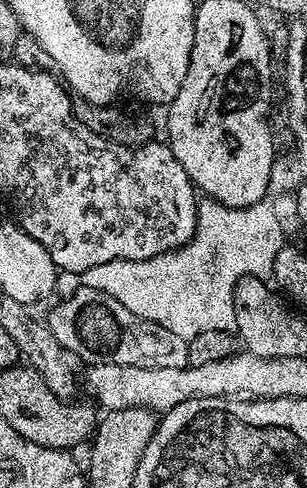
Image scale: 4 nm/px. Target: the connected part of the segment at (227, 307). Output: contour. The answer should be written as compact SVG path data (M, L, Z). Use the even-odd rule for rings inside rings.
M204 198L198 204L197 225L187 246L175 251L166 251L145 261L118 259L105 265L82 272L81 283L92 287L125 305L125 309L135 312L139 319L146 319L165 329L177 333L182 339L197 337L197 333L206 333L208 329L235 331L235 306L233 288L238 279L248 277L267 277L271 275L271 266L277 253L285 246L283 227L279 224L279 215L268 205L249 205L248 207L226 207L213 199Z

